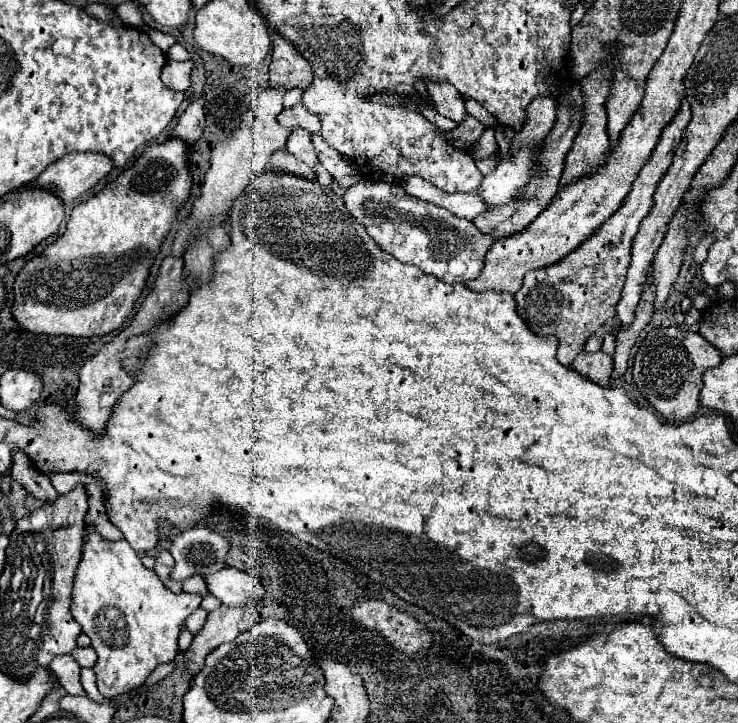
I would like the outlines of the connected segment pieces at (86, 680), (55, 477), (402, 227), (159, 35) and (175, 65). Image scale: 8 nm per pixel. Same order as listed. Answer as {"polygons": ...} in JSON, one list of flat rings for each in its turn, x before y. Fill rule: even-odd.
{"polygons":[[[82,668,80,671,80,676,80,681,87,697,96,702,103,702,105,699,98,690,94,670,92,668]],[[52,472,52,476,48,476,48,478,58,494,66,494,66,492,70,492,70,488,74,488,74,484,82,482,80,472]],[[360,180,346,190,344,204,354,220,360,222,388,254,450,284,468,284,478,278,484,268,486,254,496,240,494,236,480,232,474,222,458,218,436,204,412,198,398,184]],[[148,30,146,34,148,34,148,38,150,38,160,50,164,50,164,52,174,44,174,36,164,34,164,32,160,32,160,30]],[[166,62,162,68,164,86,176,92,184,92,190,86,190,70,192,62]]]}

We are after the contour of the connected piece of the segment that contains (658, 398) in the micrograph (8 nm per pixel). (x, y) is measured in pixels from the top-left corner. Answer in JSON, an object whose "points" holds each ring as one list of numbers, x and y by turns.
{"points":[[678,326,652,328,642,340,636,362,634,362,634,382,638,384,642,396,670,422,680,422,690,418,700,408,700,390,704,386,702,374,722,360,722,352,710,346,706,338,698,332]]}

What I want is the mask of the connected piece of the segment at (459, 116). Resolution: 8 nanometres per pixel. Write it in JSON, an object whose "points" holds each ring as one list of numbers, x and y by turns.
{"points":[[426,84,426,88,428,88,428,94,434,100,436,110,442,116,446,116,446,118,450,118,454,122,462,122,468,116,464,98,456,88,450,88,448,84,432,84,432,86]]}

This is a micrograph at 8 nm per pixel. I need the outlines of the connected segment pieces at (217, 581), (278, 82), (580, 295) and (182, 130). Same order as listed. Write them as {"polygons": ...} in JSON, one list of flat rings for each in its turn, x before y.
{"polygons":[[[224,566,222,570,206,576,206,586,212,596,216,596,226,606,258,604,258,580,244,570]],[[274,34,272,42,272,62,270,62,270,84,278,90,300,90,306,92,312,84,312,70,298,56,296,48,282,40,282,36]],[[682,100,674,118,662,130,650,160,640,170,622,208,610,220,606,220,604,228,600,228,596,236,590,236,590,240,586,240,586,244,580,244,574,252,570,252,570,256,542,270,528,272,524,276,524,284,514,296,518,302,518,314,536,334,558,336,560,344,556,358,562,360,564,366,570,366,572,360,584,350,586,340,604,322,616,316,616,304,620,300,620,292,624,288,626,272,630,266,630,250,632,250,634,234,638,232,640,222,648,216,650,208,654,206,652,196,656,192,656,186,670,168,674,152,678,148,678,140,682,138,682,132,686,130,688,122,690,122,690,104]],[[200,96,186,108,186,112,180,116,174,128,174,136,192,144,202,136,202,130,204,130,204,96]]]}

